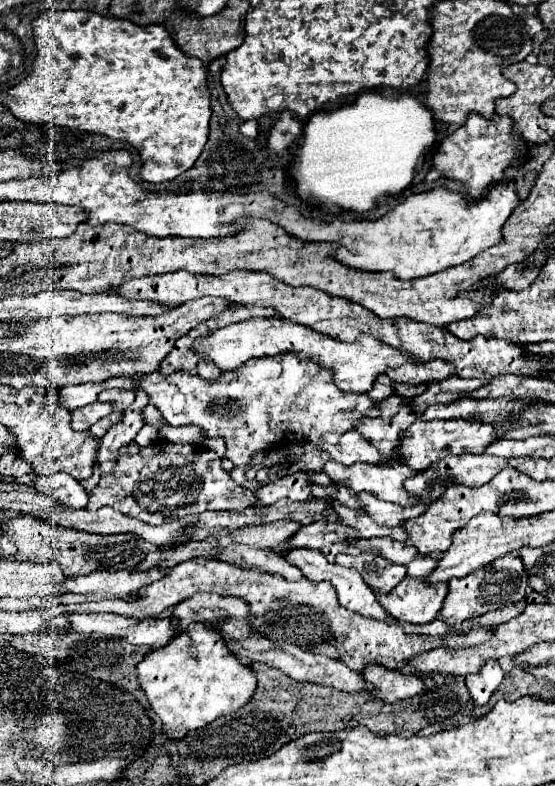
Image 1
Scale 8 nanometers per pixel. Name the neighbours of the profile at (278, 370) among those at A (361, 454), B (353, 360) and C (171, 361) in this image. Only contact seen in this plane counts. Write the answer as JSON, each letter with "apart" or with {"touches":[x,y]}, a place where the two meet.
{"A":{"touches":[331,444]},"B":{"touches":[300,359]},"C":{"touches":[175,371]}}

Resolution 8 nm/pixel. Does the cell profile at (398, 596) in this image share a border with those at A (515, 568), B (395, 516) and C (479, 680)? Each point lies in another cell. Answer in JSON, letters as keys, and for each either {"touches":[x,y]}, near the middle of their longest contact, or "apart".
{"A":{"touches":[444,599]},"B":"apart","C":"apart"}

